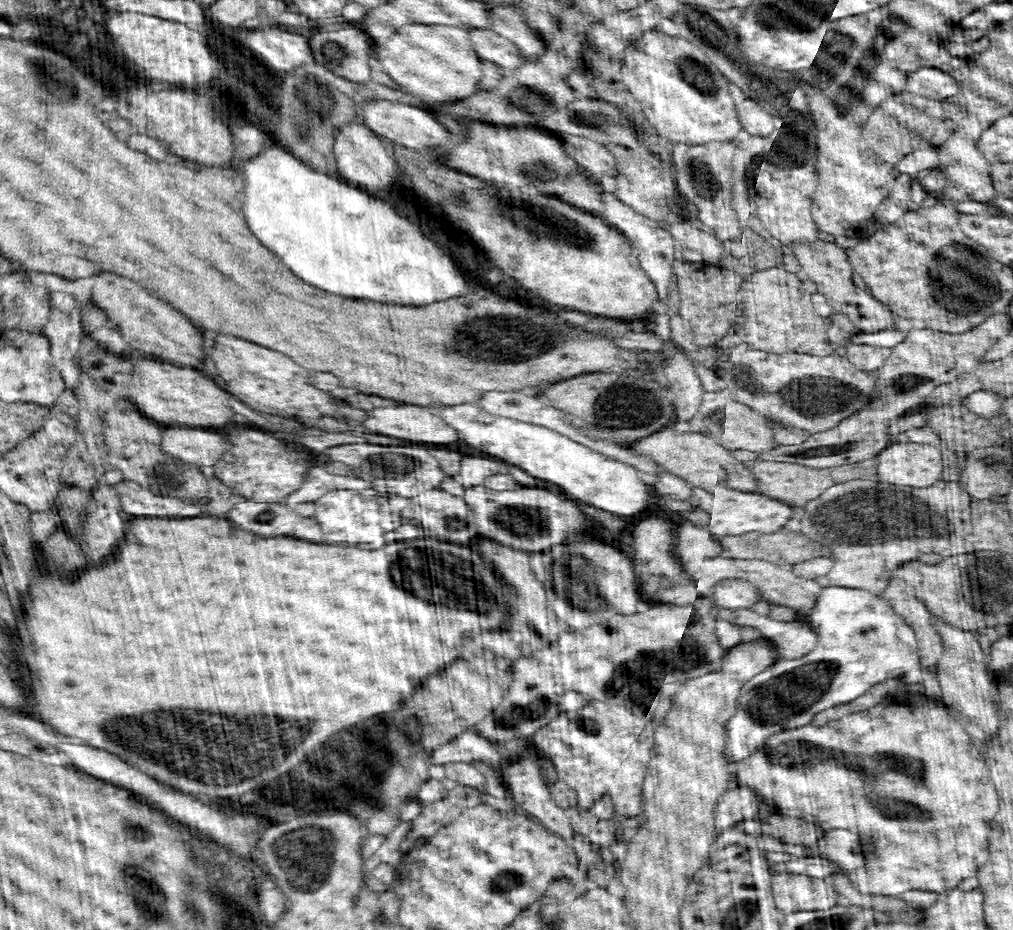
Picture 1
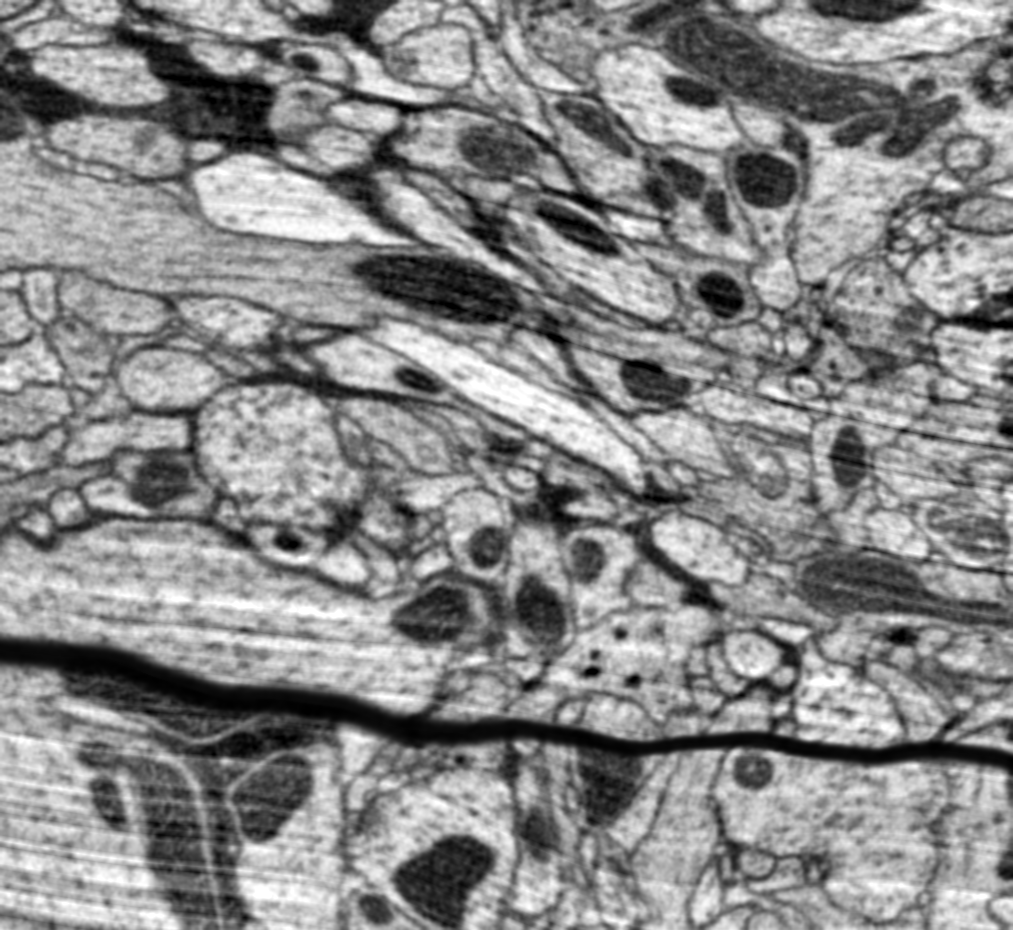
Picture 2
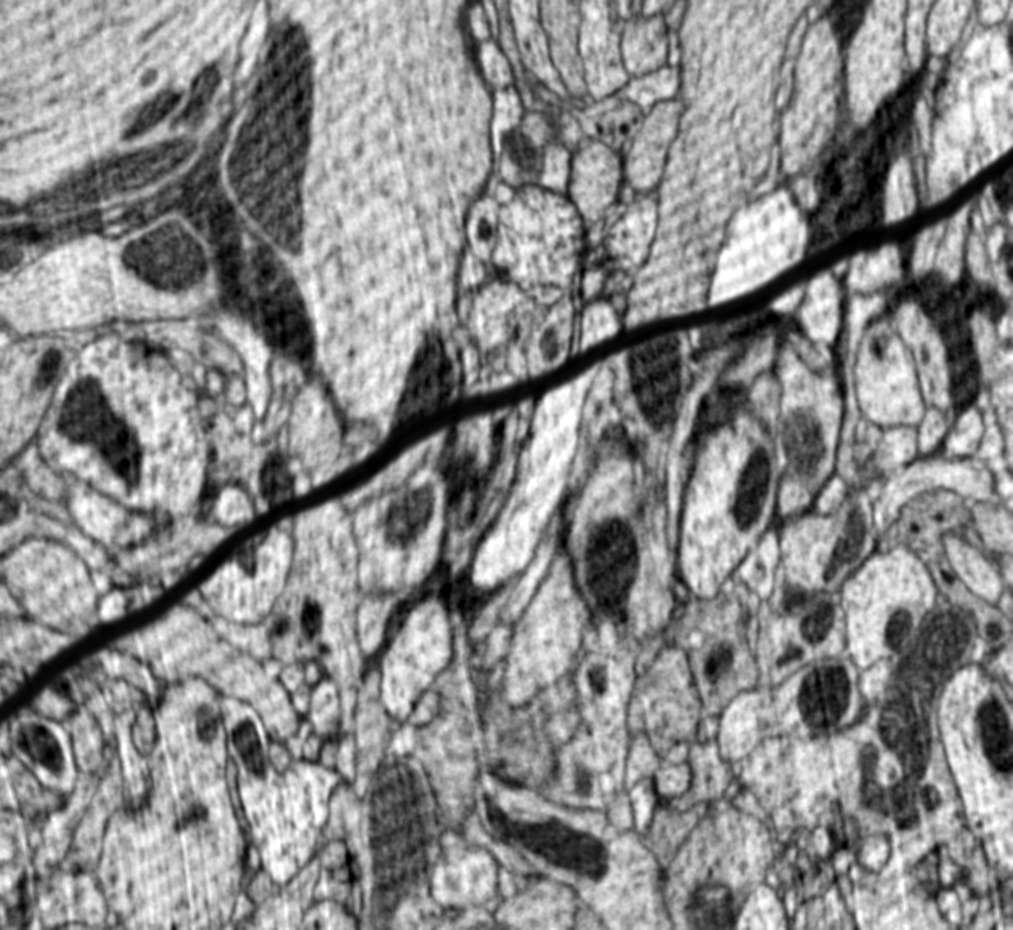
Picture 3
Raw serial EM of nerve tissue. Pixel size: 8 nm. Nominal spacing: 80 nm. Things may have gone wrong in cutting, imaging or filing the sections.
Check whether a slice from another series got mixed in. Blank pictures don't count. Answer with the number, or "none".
none

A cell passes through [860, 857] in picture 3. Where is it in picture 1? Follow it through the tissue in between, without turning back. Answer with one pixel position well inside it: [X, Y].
[932, 84]

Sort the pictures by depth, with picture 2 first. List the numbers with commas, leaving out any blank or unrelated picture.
2, 3, 1

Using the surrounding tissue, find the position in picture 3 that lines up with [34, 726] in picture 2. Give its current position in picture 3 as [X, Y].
[235, 3]

